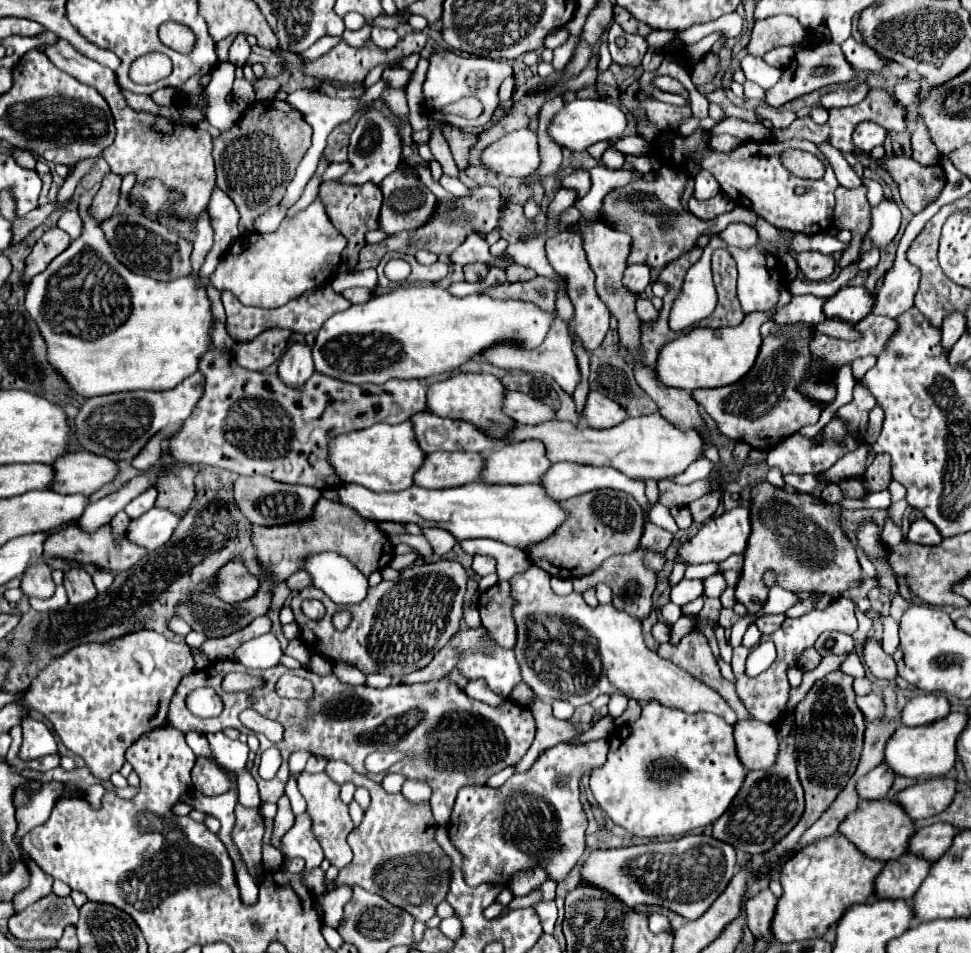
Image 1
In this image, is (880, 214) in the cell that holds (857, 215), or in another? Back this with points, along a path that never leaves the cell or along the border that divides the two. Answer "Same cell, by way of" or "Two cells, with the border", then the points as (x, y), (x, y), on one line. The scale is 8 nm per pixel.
Two cells, with the border (852, 265), (852, 262), (856, 259), (856, 256), (860, 253), (862, 238), (864, 237), (864, 234), (866, 233), (866, 230), (869, 226), (870, 207)

